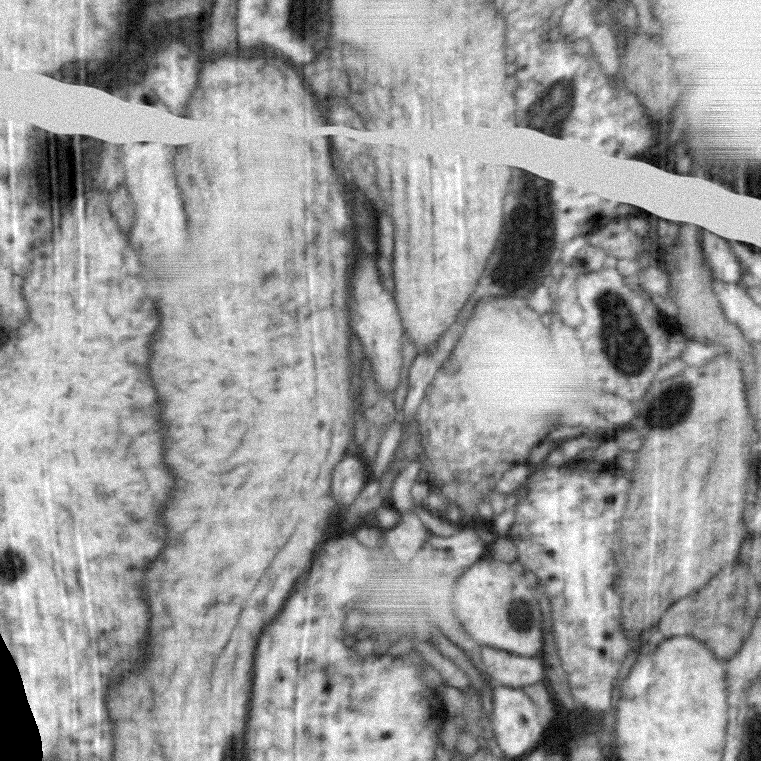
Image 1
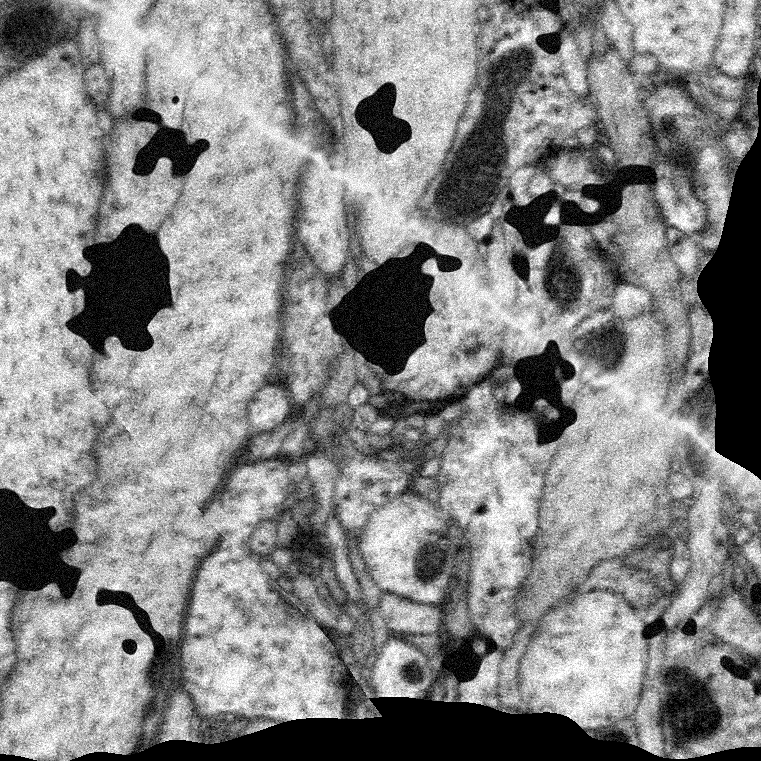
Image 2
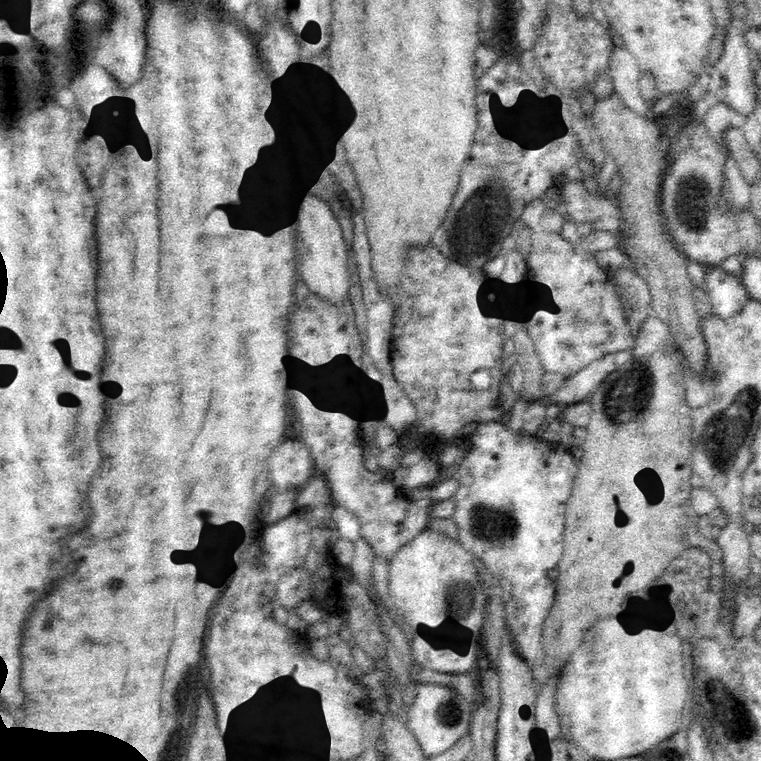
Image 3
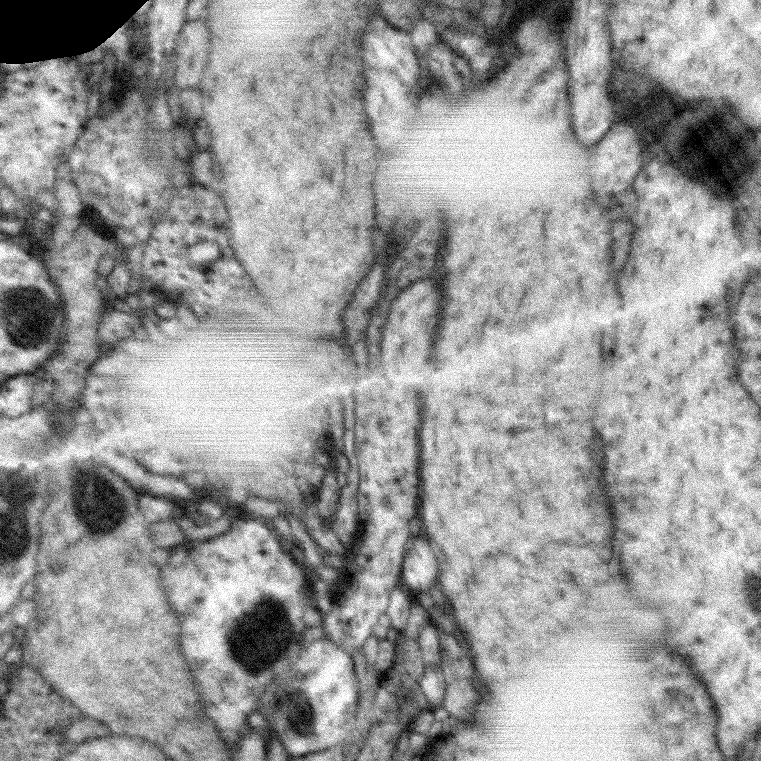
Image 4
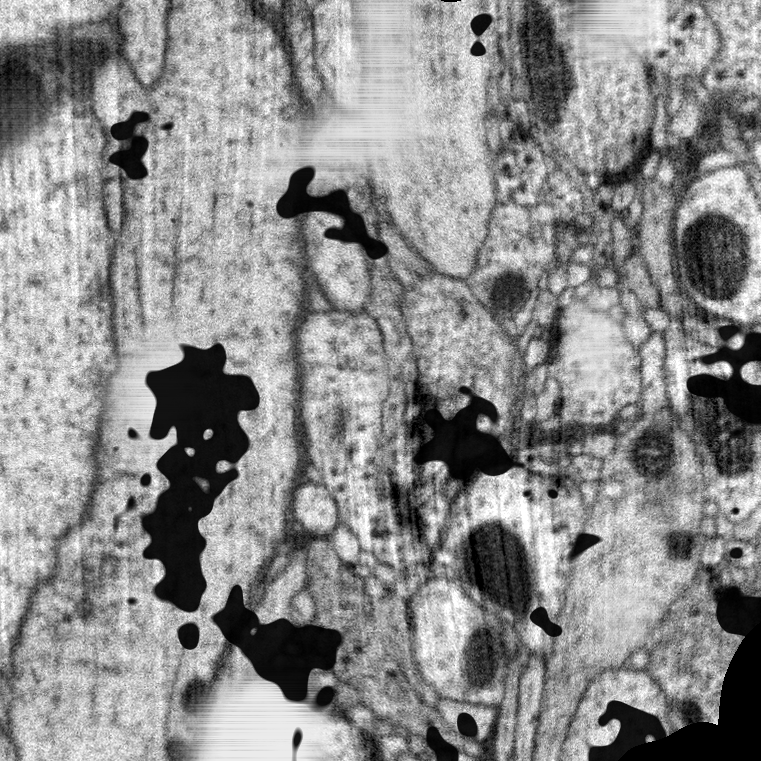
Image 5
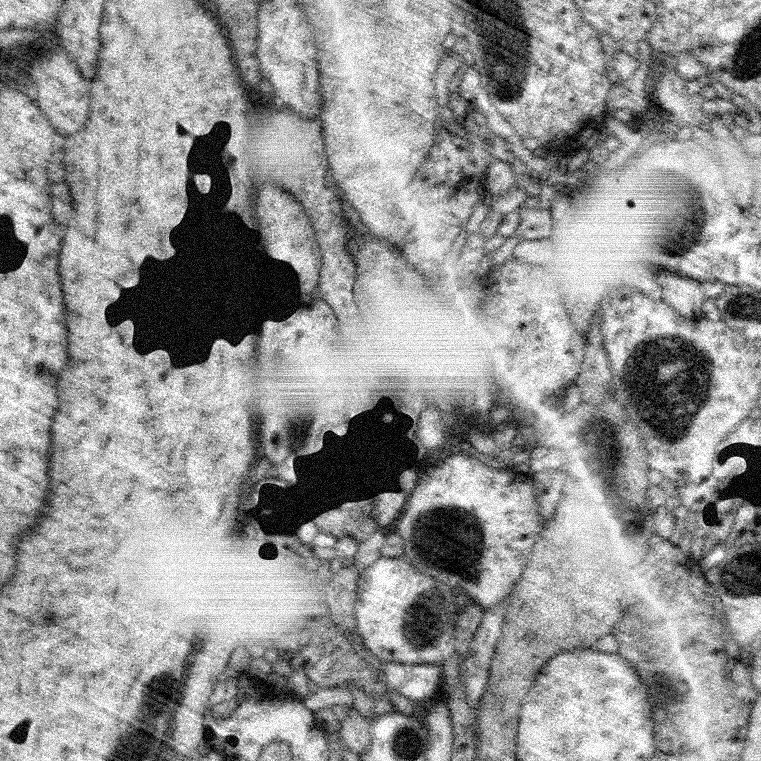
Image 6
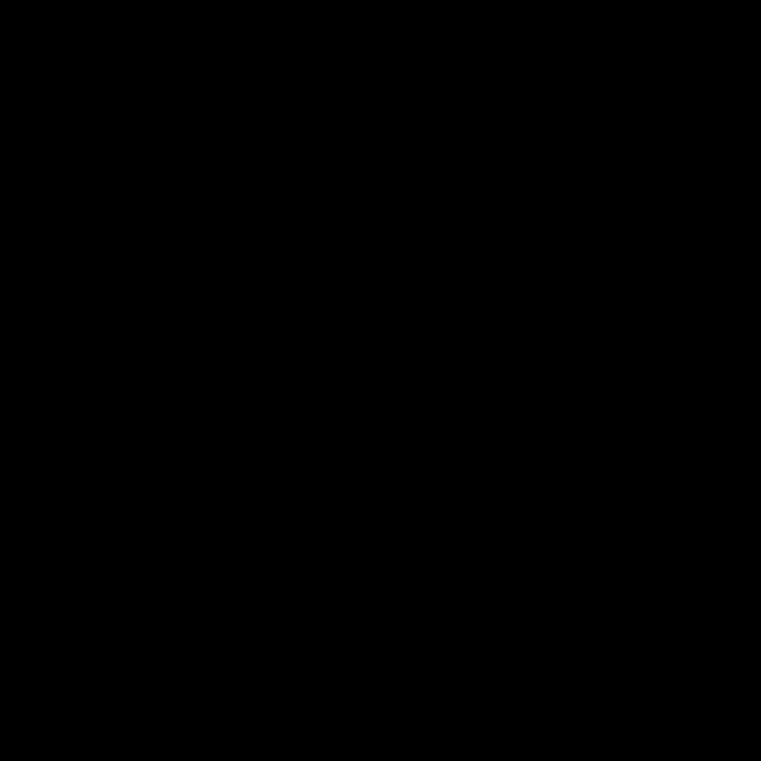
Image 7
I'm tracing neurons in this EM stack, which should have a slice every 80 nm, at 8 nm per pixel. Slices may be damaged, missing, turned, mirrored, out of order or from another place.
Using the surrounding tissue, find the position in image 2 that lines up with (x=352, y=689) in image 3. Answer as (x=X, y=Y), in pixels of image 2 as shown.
(x=334, y=662)

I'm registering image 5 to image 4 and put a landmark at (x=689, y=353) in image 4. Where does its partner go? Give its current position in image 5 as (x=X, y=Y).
(x=25, y=311)

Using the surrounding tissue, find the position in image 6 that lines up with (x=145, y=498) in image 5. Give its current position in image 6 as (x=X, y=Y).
(x=106, y=507)

